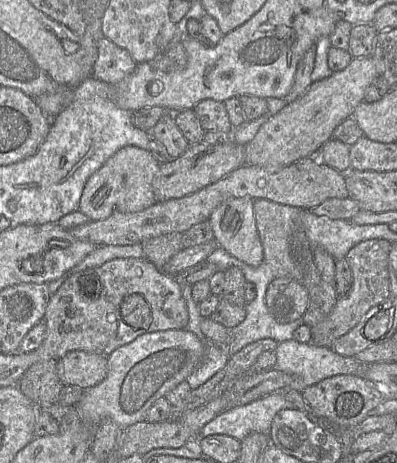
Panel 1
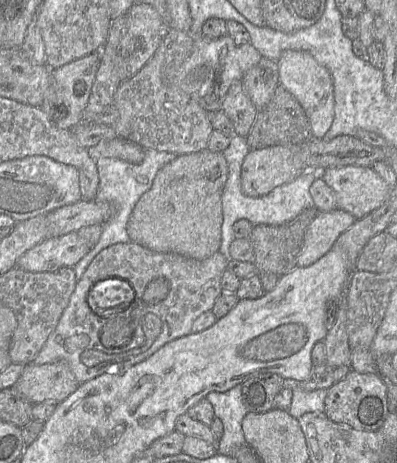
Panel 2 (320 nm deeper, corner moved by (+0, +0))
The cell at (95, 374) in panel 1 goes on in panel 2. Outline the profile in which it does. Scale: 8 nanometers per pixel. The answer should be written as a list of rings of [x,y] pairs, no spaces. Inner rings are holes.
[[[56,361],[48,364],[28,364],[14,385],[18,395],[30,403],[62,402],[78,387],[67,363]]]

